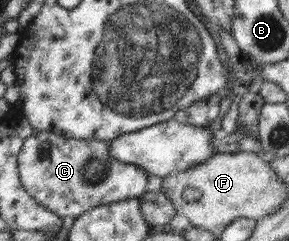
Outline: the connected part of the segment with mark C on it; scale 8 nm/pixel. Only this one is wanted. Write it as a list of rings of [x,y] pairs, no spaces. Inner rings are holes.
[[[34,131],[24,140],[17,156],[17,167],[24,190],[38,201],[38,204],[62,218],[76,218],[94,207],[140,197],[146,191],[149,177],[143,168],[114,158],[109,151],[109,141],[80,140],[46,131]]]

